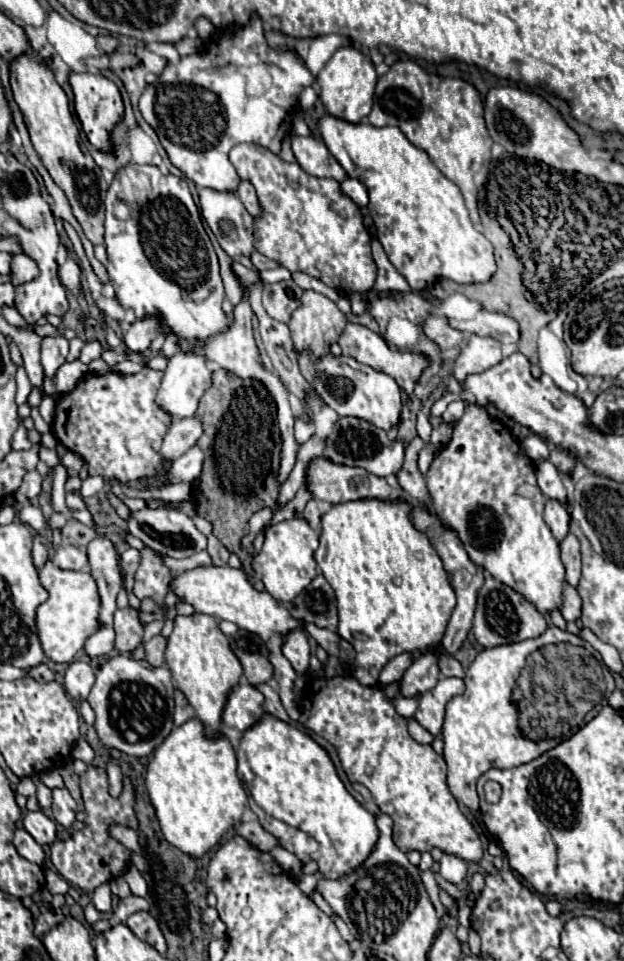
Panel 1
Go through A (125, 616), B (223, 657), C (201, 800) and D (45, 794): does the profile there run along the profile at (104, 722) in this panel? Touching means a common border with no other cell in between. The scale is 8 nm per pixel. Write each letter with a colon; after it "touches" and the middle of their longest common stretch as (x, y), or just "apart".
A: touches (123, 653)
B: touches (170, 674)
C: touches (163, 739)
D: apart

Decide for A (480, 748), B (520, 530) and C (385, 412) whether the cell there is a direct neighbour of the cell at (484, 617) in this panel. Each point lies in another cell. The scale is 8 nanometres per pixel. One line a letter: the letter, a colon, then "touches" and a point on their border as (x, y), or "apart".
A: touches (519, 641)
B: touches (517, 592)
C: apart

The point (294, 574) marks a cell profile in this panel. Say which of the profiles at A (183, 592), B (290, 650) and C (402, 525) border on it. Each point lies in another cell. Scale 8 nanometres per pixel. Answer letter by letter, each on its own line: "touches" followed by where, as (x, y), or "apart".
A: touches (273, 597)
B: apart
C: touches (313, 556)

